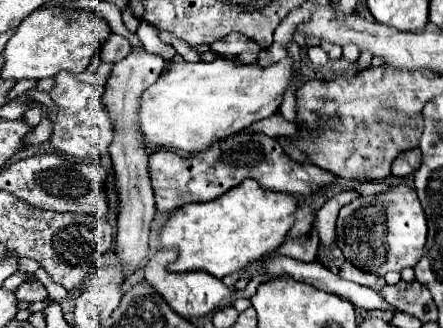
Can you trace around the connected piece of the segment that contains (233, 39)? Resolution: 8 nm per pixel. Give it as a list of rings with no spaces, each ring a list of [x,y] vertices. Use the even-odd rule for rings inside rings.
[[[232,32],[230,35],[224,37],[224,39],[214,41],[214,43],[210,45],[210,51],[214,51],[216,55],[238,55],[238,53],[242,53],[242,51],[260,53],[262,47],[246,36],[238,32]]]

